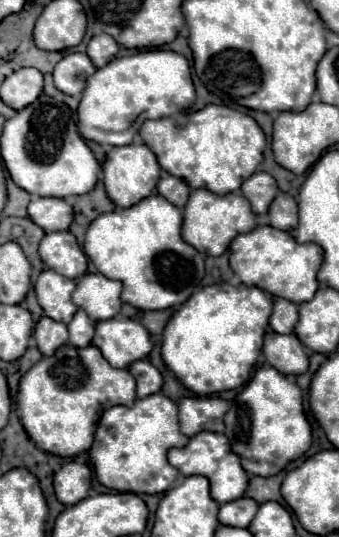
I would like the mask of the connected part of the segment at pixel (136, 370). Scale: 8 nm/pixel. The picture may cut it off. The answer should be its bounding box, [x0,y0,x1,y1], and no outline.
[128,360,162,398]

